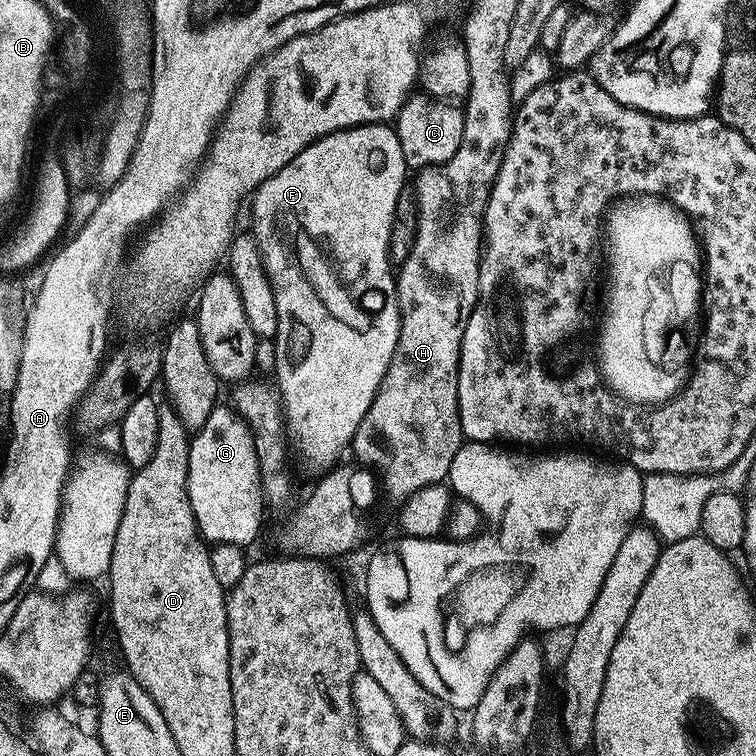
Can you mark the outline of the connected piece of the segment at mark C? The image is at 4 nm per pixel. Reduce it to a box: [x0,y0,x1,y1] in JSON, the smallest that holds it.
[394,94,464,169]

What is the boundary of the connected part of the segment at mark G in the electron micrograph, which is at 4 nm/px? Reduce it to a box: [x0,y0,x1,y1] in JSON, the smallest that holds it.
[188,406,264,546]

